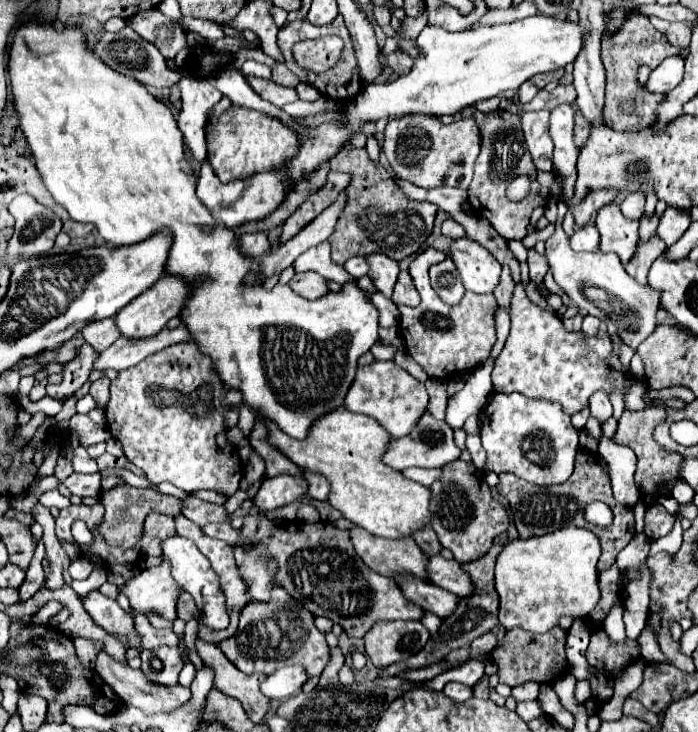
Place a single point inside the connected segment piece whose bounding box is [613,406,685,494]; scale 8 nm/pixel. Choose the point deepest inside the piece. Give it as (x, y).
(657, 471)

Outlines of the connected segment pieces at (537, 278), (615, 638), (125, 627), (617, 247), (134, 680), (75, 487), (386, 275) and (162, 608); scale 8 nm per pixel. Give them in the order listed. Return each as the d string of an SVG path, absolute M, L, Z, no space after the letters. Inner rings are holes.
M527 260L529 262L529 278L535 284L535 288L541 292L543 278L547 274L547 262L545 260Z
M619 604L615 610L611 610L609 618L603 620L603 630L611 638L611 642L623 642L625 636L625 624L623 624L623 604Z
M93 590L83 598L83 608L95 624L105 628L109 634L123 634L131 648L141 650L139 636L133 630L133 616L123 612L117 600L111 600L103 596L99 590Z
M603 206L597 214L597 230L601 234L601 252L615 252L623 264L631 260L635 254L635 246L639 240L637 220L623 218L619 206Z
M105 650L99 652L97 656L97 666L95 666L97 674L121 696L121 700L125 704L131 704L131 706L137 706L141 708L143 712L147 714L155 714L155 712L167 712L167 710L173 710L181 704L185 704L189 698L191 698L191 692L189 688L183 688L181 684L177 686L163 686L163 684L155 684L155 682L149 682L147 676L141 672L141 670L133 670L129 668L127 664L119 664L115 662L113 658L109 658L105 654Z
M73 472L63 484L75 496L99 496L101 494L99 474L77 474L77 472Z
M369 254L367 264L369 264L369 278L373 280L375 288L387 298L391 298L391 290L399 276L399 264L383 254Z
M167 562L155 568L145 568L129 582L119 586L119 592L125 594L131 602L131 608L141 614L159 614L165 620L173 622L177 618L175 604L181 588L169 574Z

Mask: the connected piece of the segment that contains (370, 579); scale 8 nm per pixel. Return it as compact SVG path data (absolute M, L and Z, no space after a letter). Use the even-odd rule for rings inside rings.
M261 520L257 532L257 550L269 550L269 558L275 562L275 574L269 574L269 562L265 558L257 558L255 550L245 554L237 540L237 530L231 528L229 522L207 524L201 530L211 538L219 538L231 546L237 546L235 558L255 600L269 602L271 588L281 586L313 616L331 618L333 624L339 624L351 638L363 638L363 634L377 620L421 620L423 616L423 610L413 602L407 602L391 578L381 576L365 566L351 546L347 530L337 530L327 522L273 524L269 520Z

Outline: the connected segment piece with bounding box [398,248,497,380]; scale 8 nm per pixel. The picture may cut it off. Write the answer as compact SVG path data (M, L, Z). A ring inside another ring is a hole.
M427 248L411 260L409 274L413 276L415 288L421 296L421 304L415 308L398 306L401 319L399 326L407 352L419 366L423 366L423 370L431 378L437 378L437 380L445 380L445 376L451 378L461 372L479 368L489 358L489 352L497 340L495 338L497 302L495 302L493 294L475 294L475 292L467 290L467 294L463 296L463 300L457 306L449 306L431 288L429 266L433 266L445 258L447 258L445 252Z

